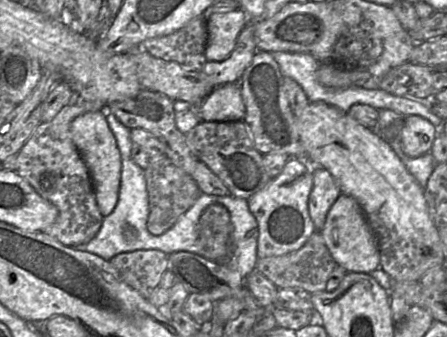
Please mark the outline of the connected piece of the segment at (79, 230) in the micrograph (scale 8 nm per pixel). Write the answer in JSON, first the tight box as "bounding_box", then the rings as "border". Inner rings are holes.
{"bounding_box":[16,94,106,247],"border":[[[74,94],[69,104],[64,106],[51,121],[41,123],[35,129],[30,139],[24,144],[17,155],[16,173],[24,178],[42,198],[52,203],[58,209],[56,220],[44,230],[44,233],[68,247],[77,247],[91,241],[100,230],[104,219],[96,202],[88,169],[73,143],[70,132],[71,123],[76,117],[90,111],[98,110],[106,110],[102,102],[89,101],[79,94]]]}

